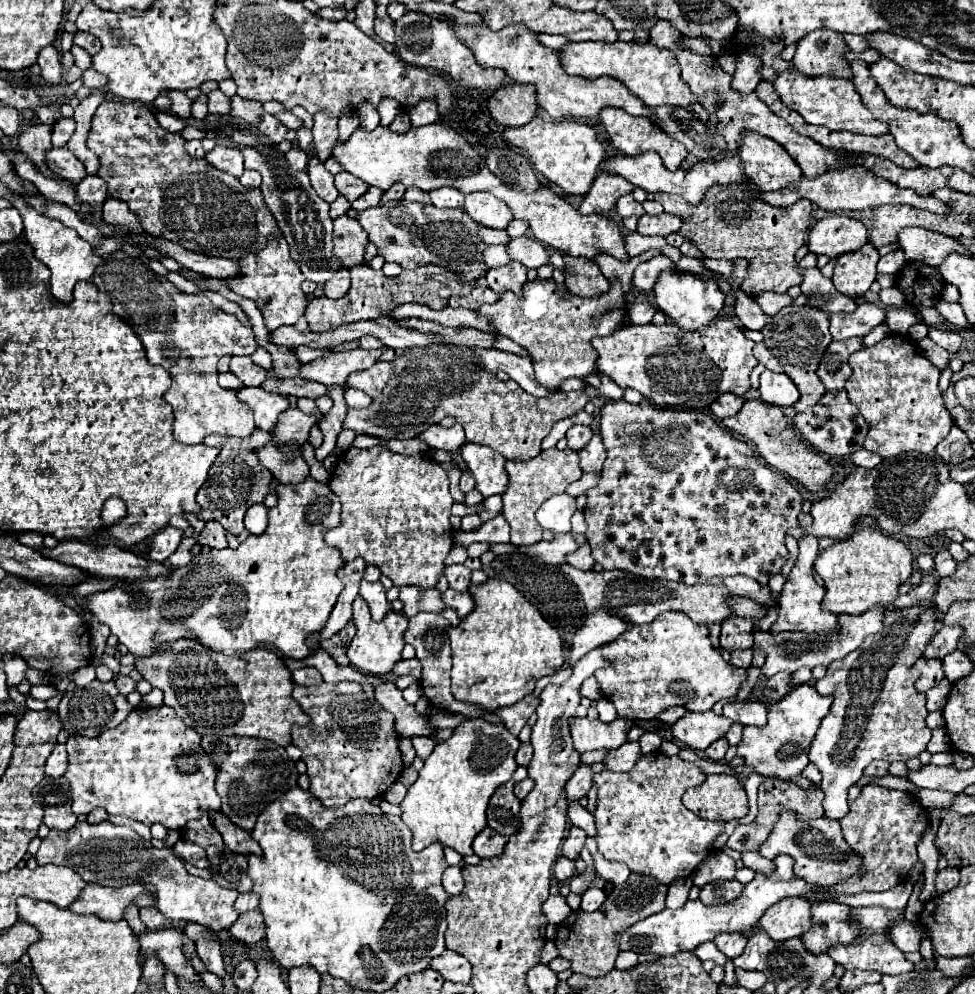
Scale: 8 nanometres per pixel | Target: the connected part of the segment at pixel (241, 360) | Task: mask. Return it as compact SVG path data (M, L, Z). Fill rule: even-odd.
M233 356L231 372L243 382L243 386L261 386L267 378L267 372L257 366L249 356Z

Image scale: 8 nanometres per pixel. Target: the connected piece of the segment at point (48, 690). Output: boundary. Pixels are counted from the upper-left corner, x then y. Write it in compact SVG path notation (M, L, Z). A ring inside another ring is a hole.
M39 684L39 686L33 686L29 694L31 694L33 698L37 698L37 700L49 700L49 698L59 696L61 692L59 692L55 686L51 686L51 684Z

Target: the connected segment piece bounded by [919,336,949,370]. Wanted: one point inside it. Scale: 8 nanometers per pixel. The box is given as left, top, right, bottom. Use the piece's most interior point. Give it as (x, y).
(939, 356)

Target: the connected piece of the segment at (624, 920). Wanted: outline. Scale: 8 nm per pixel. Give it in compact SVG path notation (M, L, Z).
M631 874L625 886L615 888L607 900L603 902L603 908L595 912L583 912L575 910L571 912L565 922L557 926L555 944L559 950L559 956L567 958L571 962L571 970L587 976L603 976L615 968L615 958L619 954L619 948L615 948L615 936L623 932L623 928L629 928L631 924L659 912L665 908L665 892L667 886L659 884L651 876L643 874Z

